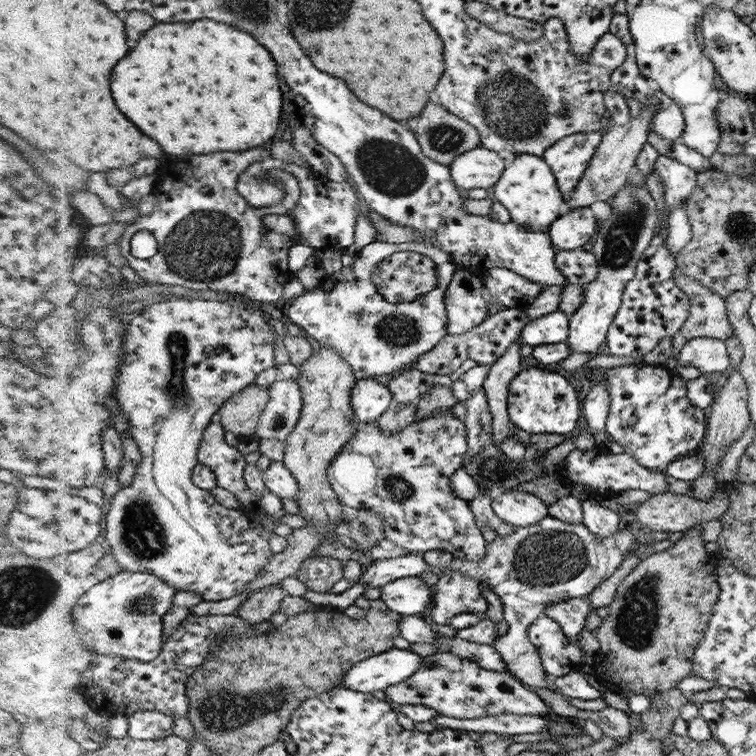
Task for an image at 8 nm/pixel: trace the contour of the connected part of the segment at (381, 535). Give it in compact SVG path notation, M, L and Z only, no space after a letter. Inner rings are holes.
M360 510L350 521L350 537L357 543L358 550L370 550L378 541L386 538L384 520L372 510Z

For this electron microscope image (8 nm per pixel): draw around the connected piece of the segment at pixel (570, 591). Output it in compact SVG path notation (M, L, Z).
M549 514L538 523L516 527L512 534L497 535L486 545L486 555L478 561L453 558L442 568L428 565L421 553L408 553L398 558L373 560L363 568L363 576L356 583L368 583L369 588L384 587L394 580L422 577L424 573L444 574L456 570L460 575L485 583L499 597L508 630L497 638L493 648L506 662L508 671L526 686L539 686L554 690L552 676L546 674L537 648L529 643L528 628L553 605L572 598L588 597L604 580L616 573L616 569L634 548L635 529L628 523L610 537L598 537L584 522L569 523Z

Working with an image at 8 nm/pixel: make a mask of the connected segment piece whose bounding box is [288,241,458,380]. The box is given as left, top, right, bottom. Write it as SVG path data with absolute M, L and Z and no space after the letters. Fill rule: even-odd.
M374 241L358 251L352 265L326 275L320 284L297 297L289 308L288 315L319 343L338 350L338 354L342 354L342 358L353 367L358 380L376 380L376 376L382 374L392 376L394 372L410 366L414 360L418 362L418 355L432 350L446 336L449 315L445 293L457 271L449 254L433 244ZM400 251L414 251L432 259L436 263L438 284L434 290L418 296L412 302L392 304L376 288L372 272L382 260Z

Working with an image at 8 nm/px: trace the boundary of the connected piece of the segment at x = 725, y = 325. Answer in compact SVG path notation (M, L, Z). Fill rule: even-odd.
M684 273L676 277L676 282L690 298L690 314L680 332L672 338L672 357L678 360L680 349L694 338L706 337L725 341L734 335L725 299Z

